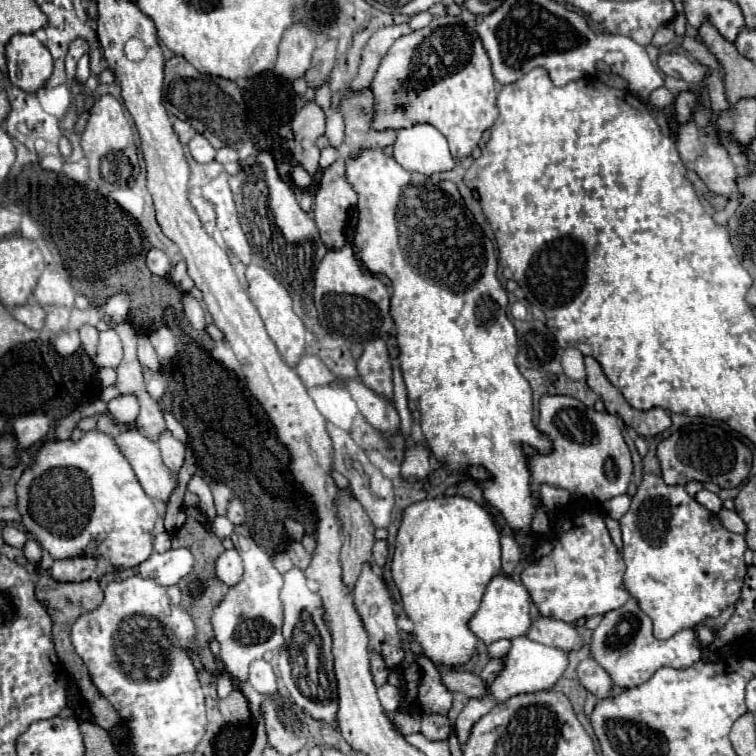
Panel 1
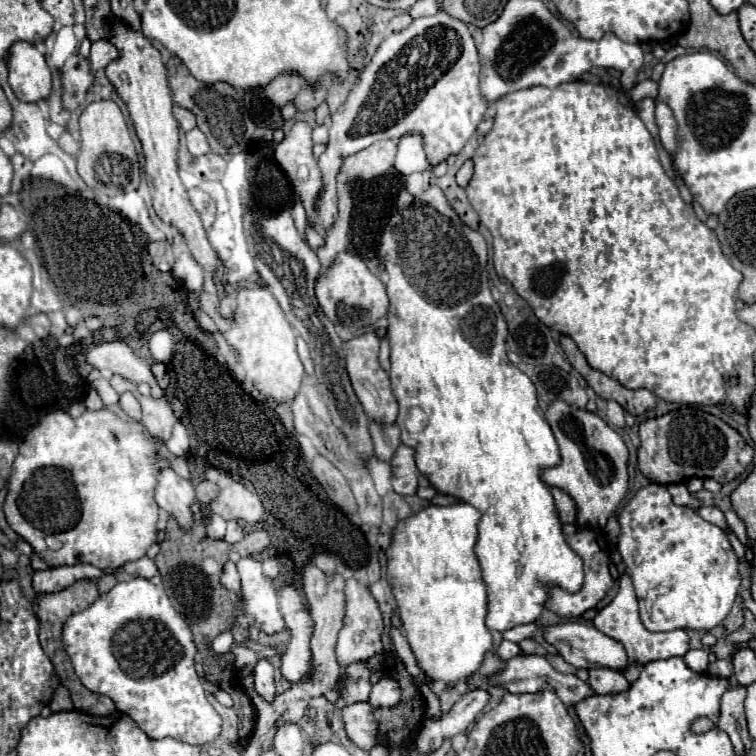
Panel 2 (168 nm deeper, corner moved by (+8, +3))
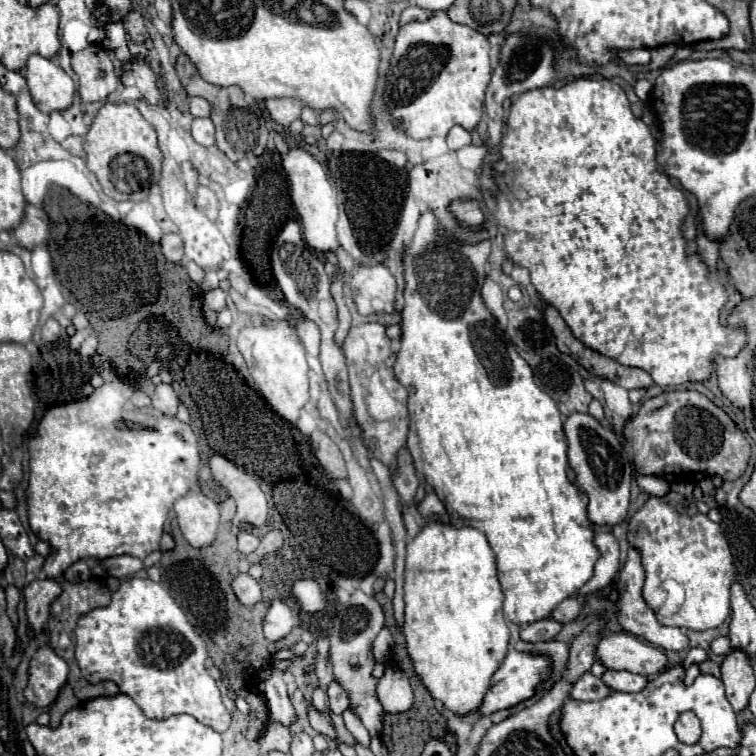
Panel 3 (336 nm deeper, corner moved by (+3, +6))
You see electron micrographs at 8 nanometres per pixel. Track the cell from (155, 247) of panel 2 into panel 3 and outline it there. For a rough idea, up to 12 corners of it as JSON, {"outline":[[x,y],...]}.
{"outline":[[180,235],[162,237],[162,253],[168,261],[178,263],[184,257]]}

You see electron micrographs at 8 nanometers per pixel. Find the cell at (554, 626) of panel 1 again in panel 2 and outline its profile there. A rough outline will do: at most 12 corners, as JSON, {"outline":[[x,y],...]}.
{"outline":[[583,622],[547,626],[543,638],[575,668],[627,666],[619,642]]}

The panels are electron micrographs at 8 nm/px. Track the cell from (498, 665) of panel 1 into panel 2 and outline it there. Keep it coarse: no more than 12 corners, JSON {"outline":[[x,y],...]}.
{"outline":[[503,640],[497,658],[507,662],[519,654],[519,646]]}

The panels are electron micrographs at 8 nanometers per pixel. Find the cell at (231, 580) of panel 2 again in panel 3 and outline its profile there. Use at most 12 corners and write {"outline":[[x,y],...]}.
{"outline":[[242,573],[232,583],[238,601],[246,607],[262,601],[256,579]]}

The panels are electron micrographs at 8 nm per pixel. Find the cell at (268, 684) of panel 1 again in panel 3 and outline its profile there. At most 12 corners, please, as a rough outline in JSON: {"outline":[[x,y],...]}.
{"outline":[[282,671],[264,681],[272,721],[284,727],[298,715],[290,703]]}

